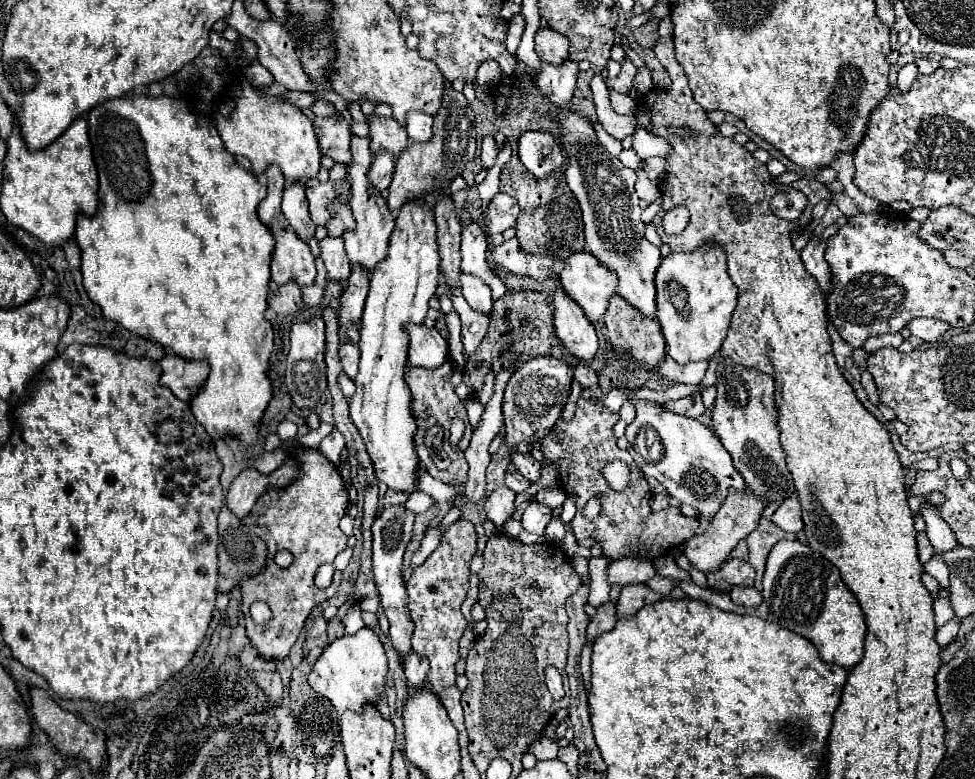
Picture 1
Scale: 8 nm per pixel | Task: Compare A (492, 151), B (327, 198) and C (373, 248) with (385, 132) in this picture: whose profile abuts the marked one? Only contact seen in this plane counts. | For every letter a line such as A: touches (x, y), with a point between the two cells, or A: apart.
A: apart
B: apart
C: touches (369, 146)

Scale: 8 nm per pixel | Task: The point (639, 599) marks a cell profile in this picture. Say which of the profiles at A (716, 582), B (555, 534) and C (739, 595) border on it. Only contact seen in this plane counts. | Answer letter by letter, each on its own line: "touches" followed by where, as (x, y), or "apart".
A: apart
B: apart
C: apart

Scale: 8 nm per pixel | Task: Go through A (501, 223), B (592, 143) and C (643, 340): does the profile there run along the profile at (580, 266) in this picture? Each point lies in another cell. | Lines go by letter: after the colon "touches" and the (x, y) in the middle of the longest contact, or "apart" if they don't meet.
A: apart
B: touches (606, 267)
C: touches (607, 305)

